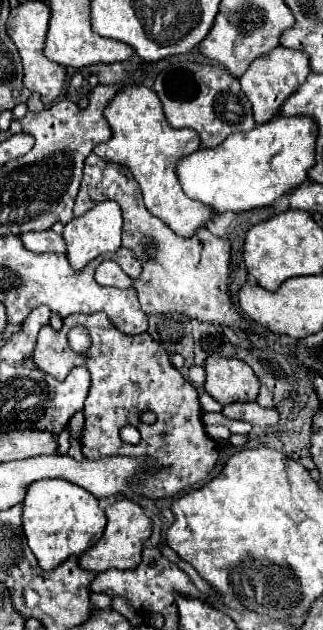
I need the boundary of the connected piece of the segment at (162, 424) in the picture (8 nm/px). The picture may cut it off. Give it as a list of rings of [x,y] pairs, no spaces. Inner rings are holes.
[[[95,312],[89,316],[83,314],[71,314],[67,318],[67,324],[61,330],[53,330],[51,324],[45,324],[39,330],[37,336],[37,344],[33,350],[33,362],[37,364],[39,370],[55,376],[55,378],[65,378],[75,366],[85,366],[91,374],[91,388],[89,388],[89,396],[85,400],[85,430],[81,436],[81,446],[83,446],[83,454],[91,460],[95,460],[97,456],[113,456],[113,454],[123,454],[123,456],[151,456],[155,458],[155,462],[161,466],[161,472],[155,476],[147,476],[143,474],[139,478],[139,486],[137,492],[149,496],[149,498],[165,498],[165,496],[175,496],[181,490],[201,482],[207,478],[207,474],[215,468],[217,456],[219,456],[219,446],[215,440],[211,440],[205,432],[205,426],[201,422],[201,406],[199,406],[199,392],[183,378],[183,374],[171,364],[169,354],[145,332],[139,336],[129,336],[119,332],[109,320],[105,312]],[[73,324],[83,324],[89,334],[91,334],[91,348],[85,356],[77,356],[69,350],[67,344],[67,330]],[[145,412],[153,412],[157,416],[155,424],[145,424],[141,420],[141,414]],[[125,424],[133,424],[139,432],[141,432],[141,442],[137,446],[125,444],[119,438],[119,430]]]

